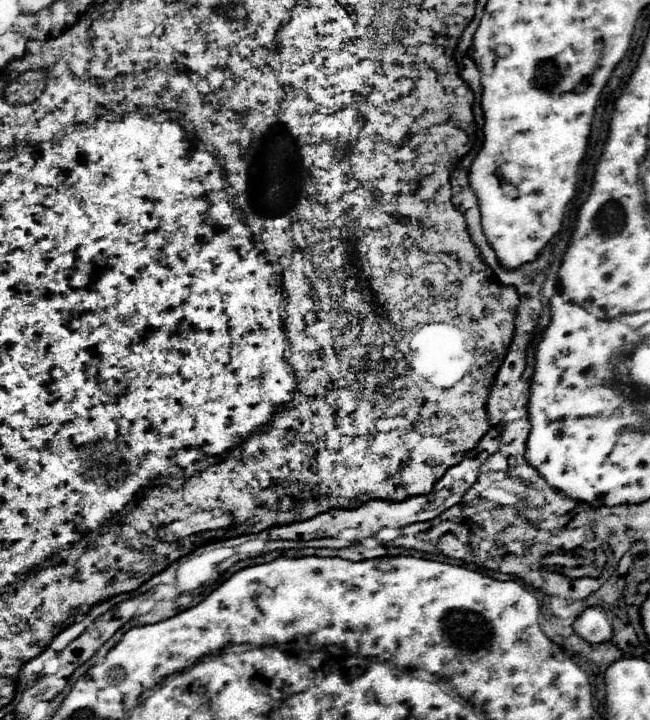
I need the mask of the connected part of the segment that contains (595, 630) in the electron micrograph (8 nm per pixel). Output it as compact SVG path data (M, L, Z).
M588 607L584 609L574 621L574 633L580 635L584 641L594 641L596 644L612 639L612 625L606 619L602 607Z

